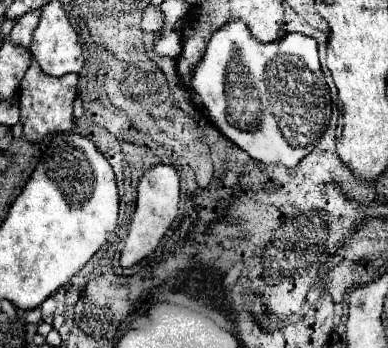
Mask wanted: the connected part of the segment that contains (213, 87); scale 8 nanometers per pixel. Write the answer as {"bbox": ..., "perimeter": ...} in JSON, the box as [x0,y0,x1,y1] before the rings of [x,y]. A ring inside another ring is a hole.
{"bbox":[190,20,330,168],"perimeter":[[[230,20],[214,32],[200,62],[192,68],[190,86],[214,126],[248,156],[264,164],[284,164],[294,168],[316,148],[330,122],[330,90],[320,70],[316,40],[298,32],[286,34],[276,42],[262,44],[252,38],[243,20]]]}

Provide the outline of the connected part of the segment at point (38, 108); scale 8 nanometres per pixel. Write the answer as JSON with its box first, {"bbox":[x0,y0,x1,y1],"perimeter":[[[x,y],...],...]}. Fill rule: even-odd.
{"bbox":[20,58,78,142],"perimeter":[[[32,58],[30,70],[26,72],[22,84],[20,84],[20,122],[24,126],[24,136],[30,142],[42,142],[48,134],[64,134],[74,130],[74,116],[72,116],[72,100],[76,98],[78,90],[78,76],[68,74],[62,78],[48,76],[40,72],[38,64]]]}

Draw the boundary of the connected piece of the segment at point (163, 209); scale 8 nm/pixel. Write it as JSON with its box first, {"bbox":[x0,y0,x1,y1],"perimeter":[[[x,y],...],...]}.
{"bbox":[120,164,178,268],"perimeter":[[[156,164],[152,168],[148,168],[140,182],[138,182],[138,198],[136,198],[136,210],[130,222],[130,232],[122,250],[122,258],[120,258],[120,266],[128,268],[136,262],[140,262],[142,258],[150,256],[156,246],[160,244],[160,240],[164,238],[164,234],[168,232],[168,228],[172,226],[176,214],[178,214],[178,170],[170,164]]]}

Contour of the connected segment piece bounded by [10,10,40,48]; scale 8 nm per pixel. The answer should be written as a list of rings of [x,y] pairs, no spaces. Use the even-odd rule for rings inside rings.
[[[32,10],[24,16],[20,16],[10,32],[10,38],[12,42],[20,44],[20,46],[30,46],[30,40],[32,40],[32,34],[34,34],[34,28],[38,24],[38,18],[40,18],[40,10]]]

